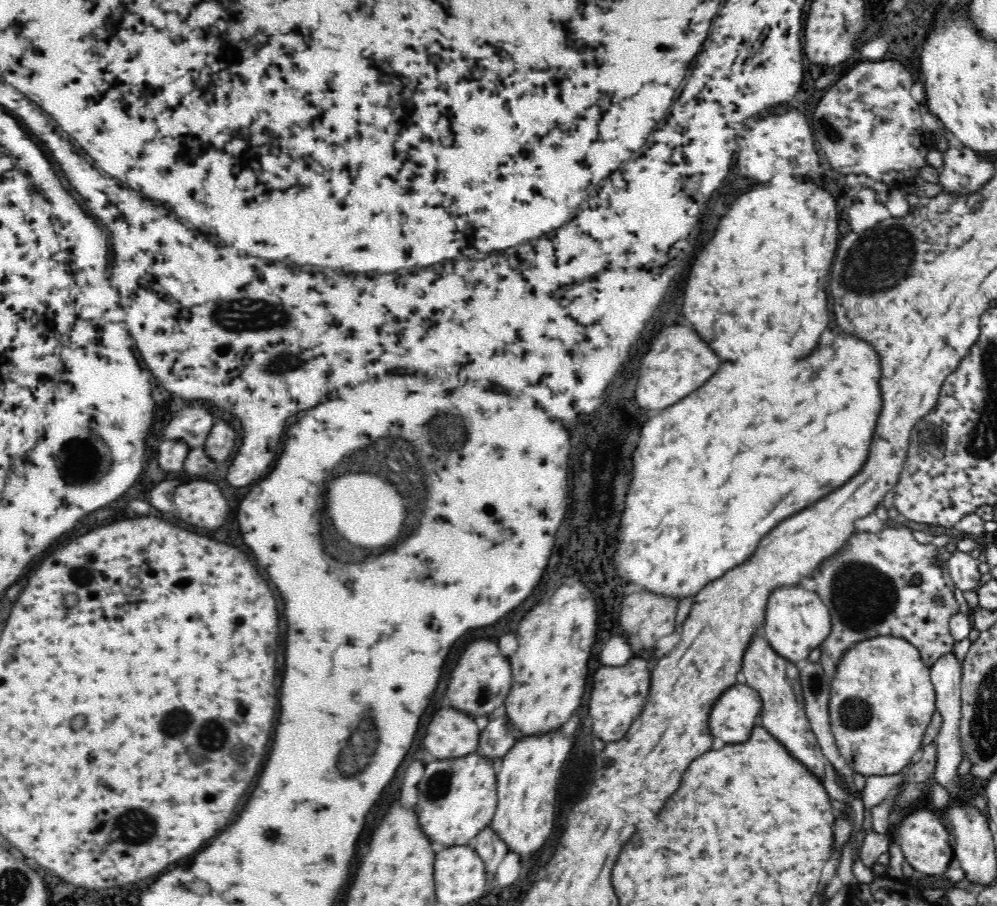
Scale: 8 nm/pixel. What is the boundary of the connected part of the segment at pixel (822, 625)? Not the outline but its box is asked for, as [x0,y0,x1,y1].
[764,586,830,665]

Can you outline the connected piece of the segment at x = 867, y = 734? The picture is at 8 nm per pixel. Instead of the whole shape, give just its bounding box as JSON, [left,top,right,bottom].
[829,634,935,778]

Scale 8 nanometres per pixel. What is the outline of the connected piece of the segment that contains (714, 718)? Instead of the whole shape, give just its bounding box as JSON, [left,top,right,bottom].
[710,682,762,744]

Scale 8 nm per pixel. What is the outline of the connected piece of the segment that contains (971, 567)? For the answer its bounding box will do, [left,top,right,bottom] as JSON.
[946,546,981,591]

